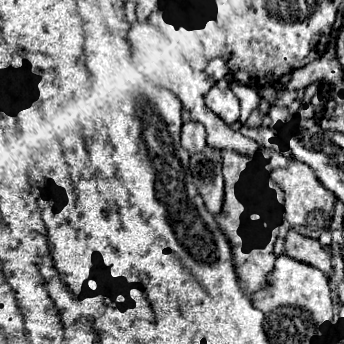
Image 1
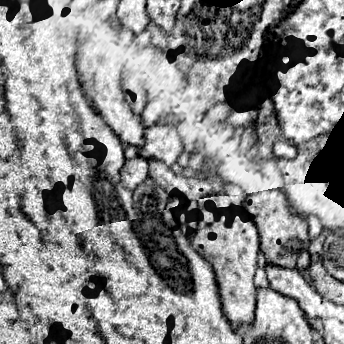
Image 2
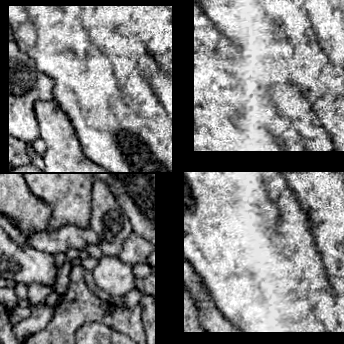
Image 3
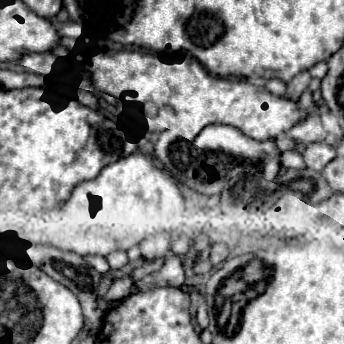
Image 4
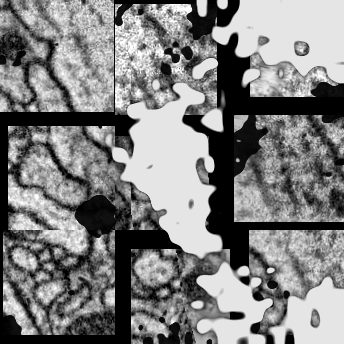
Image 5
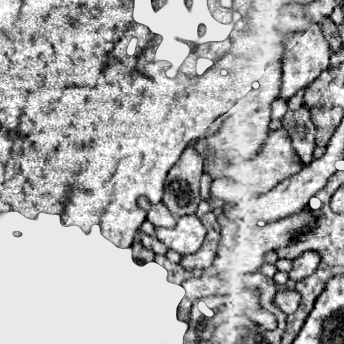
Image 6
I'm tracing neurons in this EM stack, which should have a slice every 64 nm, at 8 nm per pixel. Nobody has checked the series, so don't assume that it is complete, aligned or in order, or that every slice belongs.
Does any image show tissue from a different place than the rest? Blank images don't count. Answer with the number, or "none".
4

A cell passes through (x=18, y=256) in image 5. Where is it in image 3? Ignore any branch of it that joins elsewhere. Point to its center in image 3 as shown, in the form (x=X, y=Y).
(x=6, y=296)

